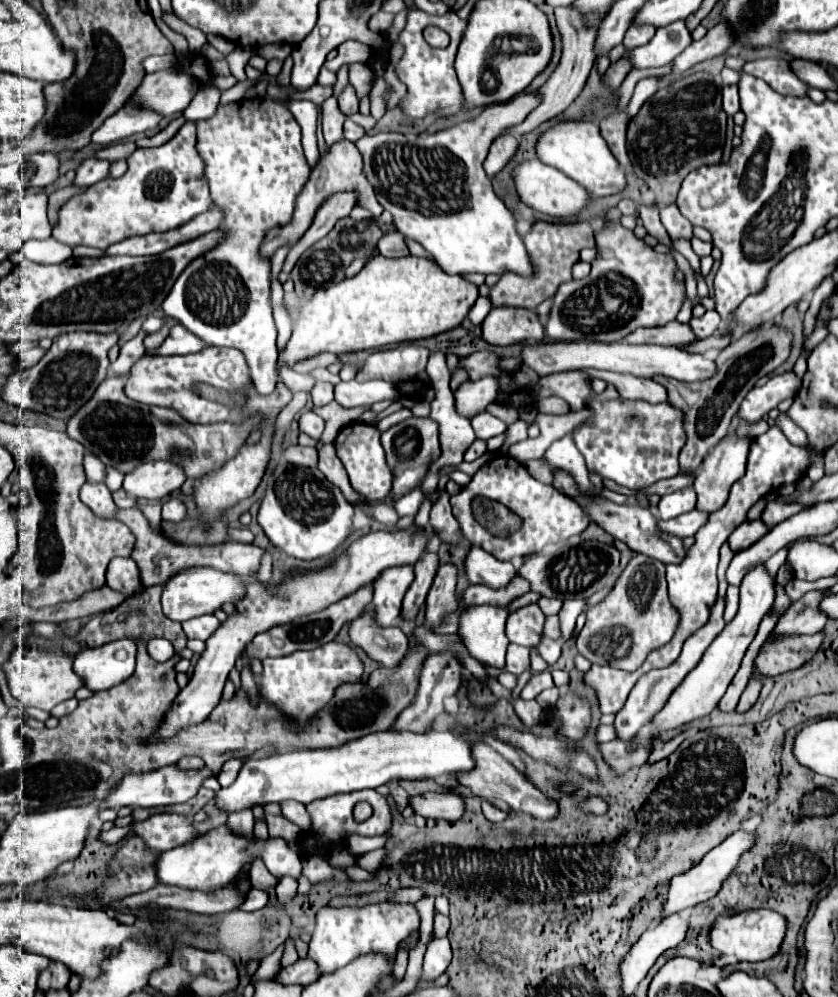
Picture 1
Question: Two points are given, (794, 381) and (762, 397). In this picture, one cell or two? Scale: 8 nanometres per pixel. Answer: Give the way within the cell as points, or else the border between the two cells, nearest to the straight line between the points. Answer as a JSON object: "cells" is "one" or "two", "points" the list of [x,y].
{"cells":"one","points":[[762,395]]}

